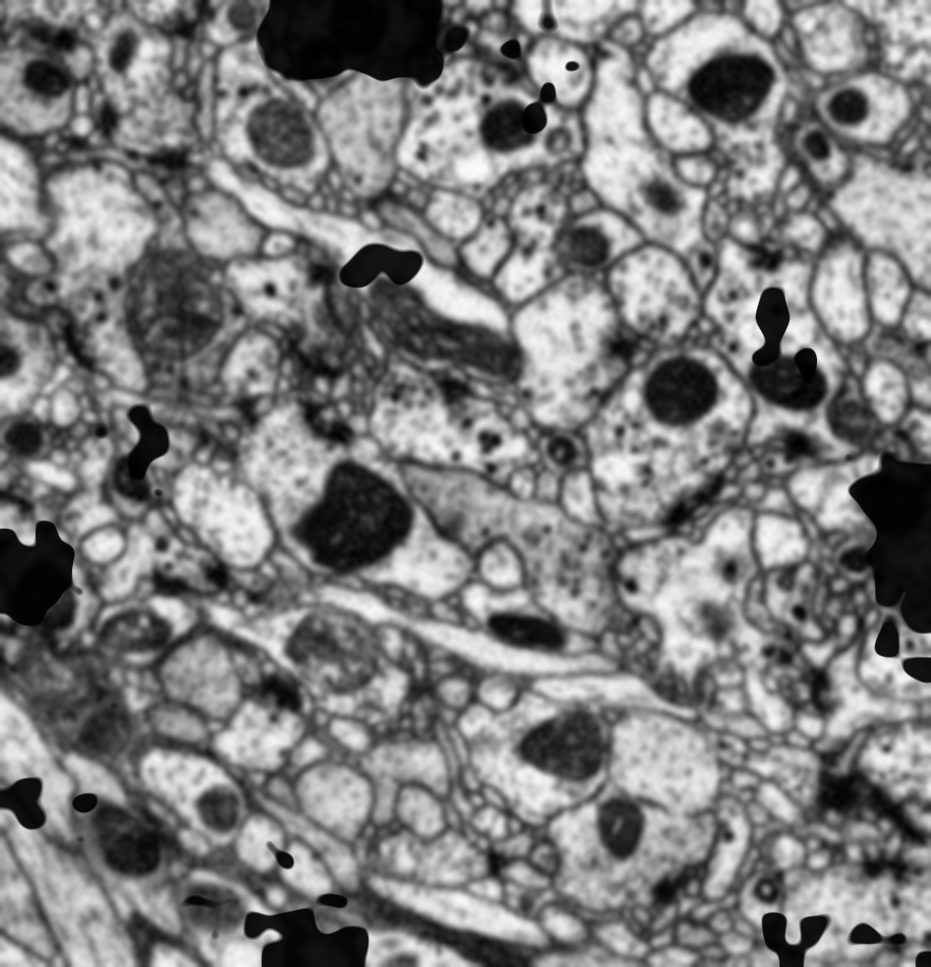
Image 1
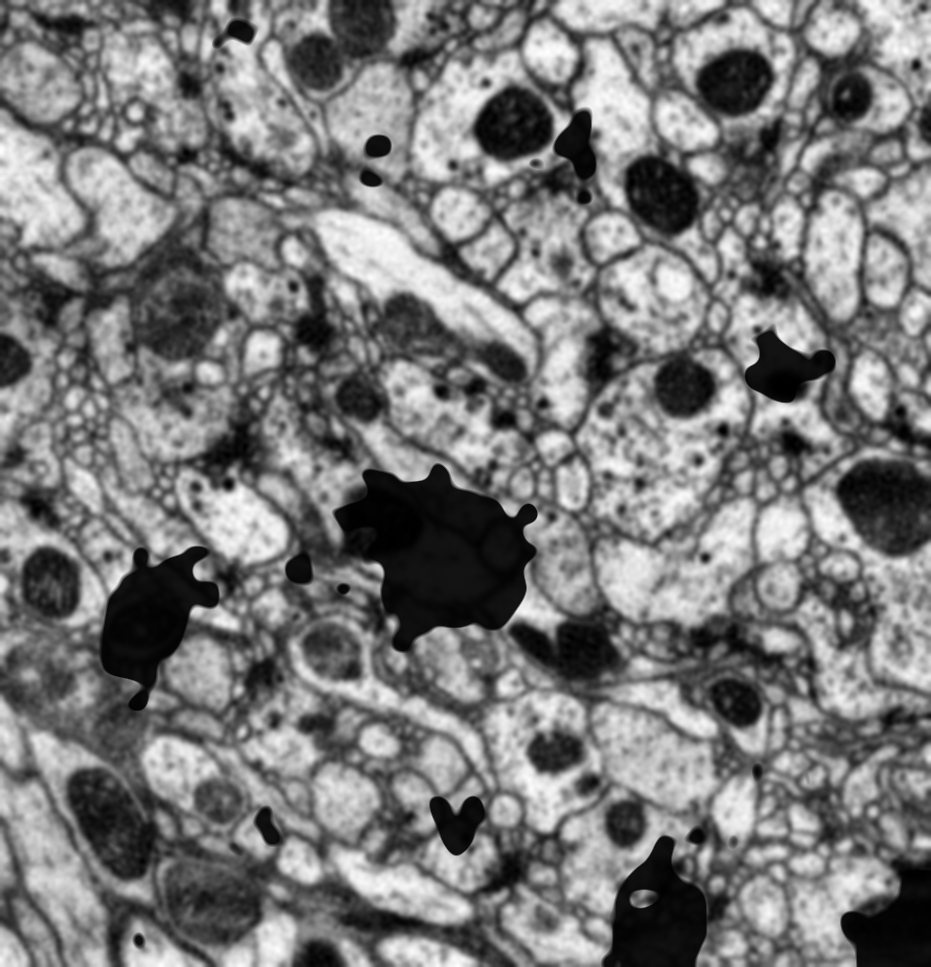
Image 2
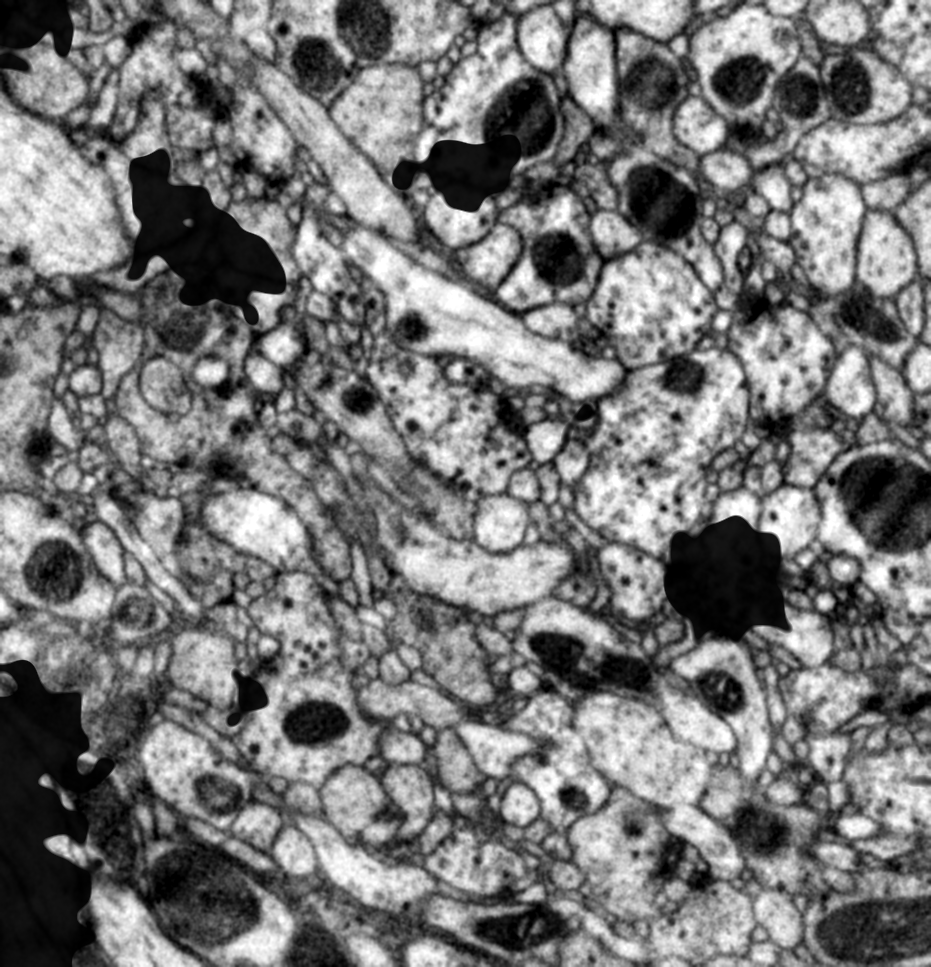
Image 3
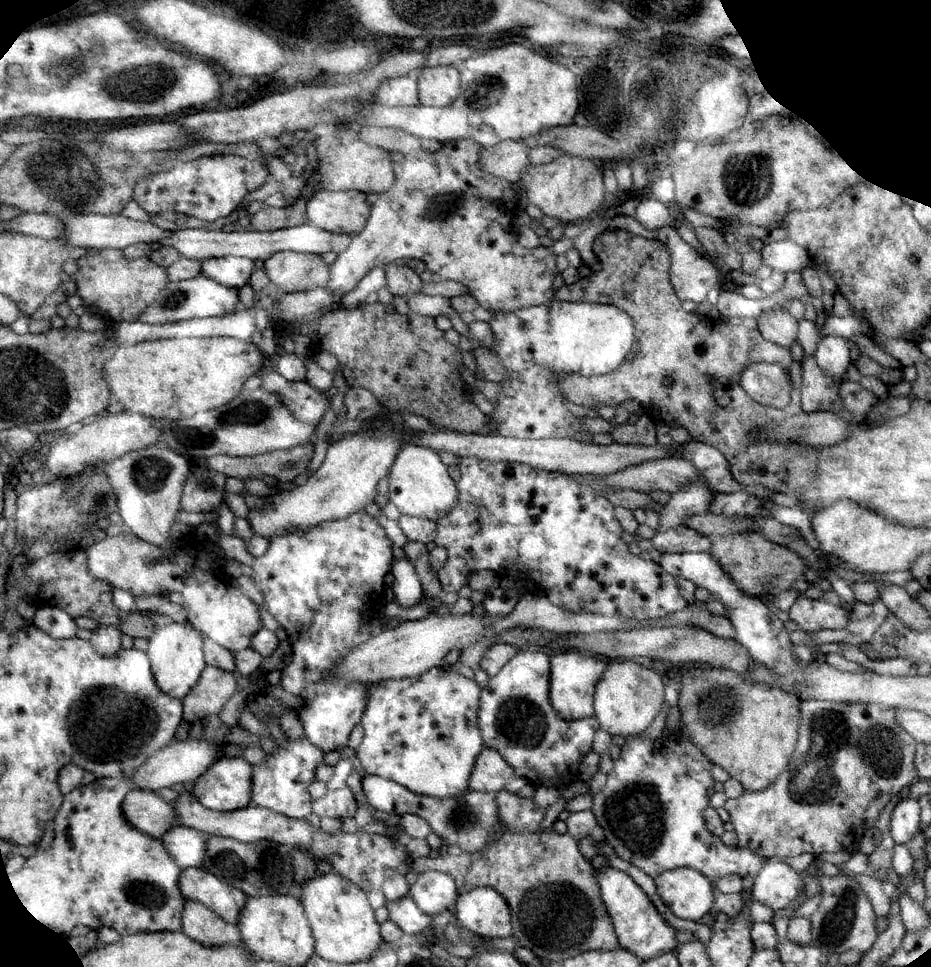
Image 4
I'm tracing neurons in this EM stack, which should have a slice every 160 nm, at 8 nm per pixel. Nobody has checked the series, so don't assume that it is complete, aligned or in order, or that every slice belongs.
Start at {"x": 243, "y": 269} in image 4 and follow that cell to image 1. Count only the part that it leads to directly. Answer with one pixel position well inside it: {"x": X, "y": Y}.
{"x": 494, "y": 822}

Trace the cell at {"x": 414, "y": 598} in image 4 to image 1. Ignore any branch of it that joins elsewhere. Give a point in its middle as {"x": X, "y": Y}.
{"x": 577, "y": 497}

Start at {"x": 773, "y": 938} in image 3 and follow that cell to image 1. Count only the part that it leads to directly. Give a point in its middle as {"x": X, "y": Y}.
{"x": 761, "y": 898}

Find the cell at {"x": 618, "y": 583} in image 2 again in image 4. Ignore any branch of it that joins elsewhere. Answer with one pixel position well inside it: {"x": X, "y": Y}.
{"x": 194, "y": 568}

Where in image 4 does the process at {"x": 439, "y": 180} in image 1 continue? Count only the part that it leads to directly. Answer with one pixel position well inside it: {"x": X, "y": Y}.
{"x": 650, "y": 813}

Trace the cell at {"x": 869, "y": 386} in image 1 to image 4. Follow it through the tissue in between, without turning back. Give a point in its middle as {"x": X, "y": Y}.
{"x": 225, "y": 786}

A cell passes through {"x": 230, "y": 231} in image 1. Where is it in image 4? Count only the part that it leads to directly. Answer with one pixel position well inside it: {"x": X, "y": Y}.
{"x": 757, "y": 568}

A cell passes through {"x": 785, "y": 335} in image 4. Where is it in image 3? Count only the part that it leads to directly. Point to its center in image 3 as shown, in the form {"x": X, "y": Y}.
{"x": 122, "y": 439}

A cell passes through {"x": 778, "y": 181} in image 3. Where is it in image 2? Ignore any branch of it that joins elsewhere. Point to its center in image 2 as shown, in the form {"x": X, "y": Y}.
{"x": 789, "y": 217}

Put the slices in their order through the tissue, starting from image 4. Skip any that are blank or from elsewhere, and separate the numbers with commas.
4, 3, 2, 1

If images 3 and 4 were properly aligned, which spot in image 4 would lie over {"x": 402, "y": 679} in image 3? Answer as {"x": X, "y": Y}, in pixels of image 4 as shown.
{"x": 401, "y": 288}

